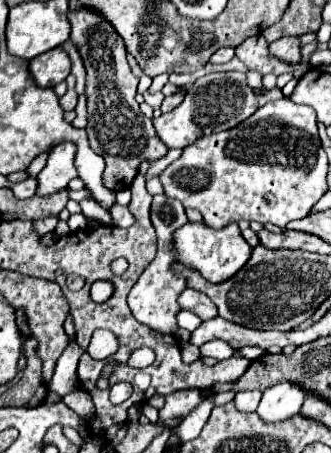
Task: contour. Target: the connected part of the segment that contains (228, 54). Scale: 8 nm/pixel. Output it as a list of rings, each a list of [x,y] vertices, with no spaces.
[[[221,48],[221,50],[217,50],[217,52],[211,56],[209,62],[213,62],[213,64],[223,64],[223,62],[233,60],[233,58],[235,58],[235,48]]]

